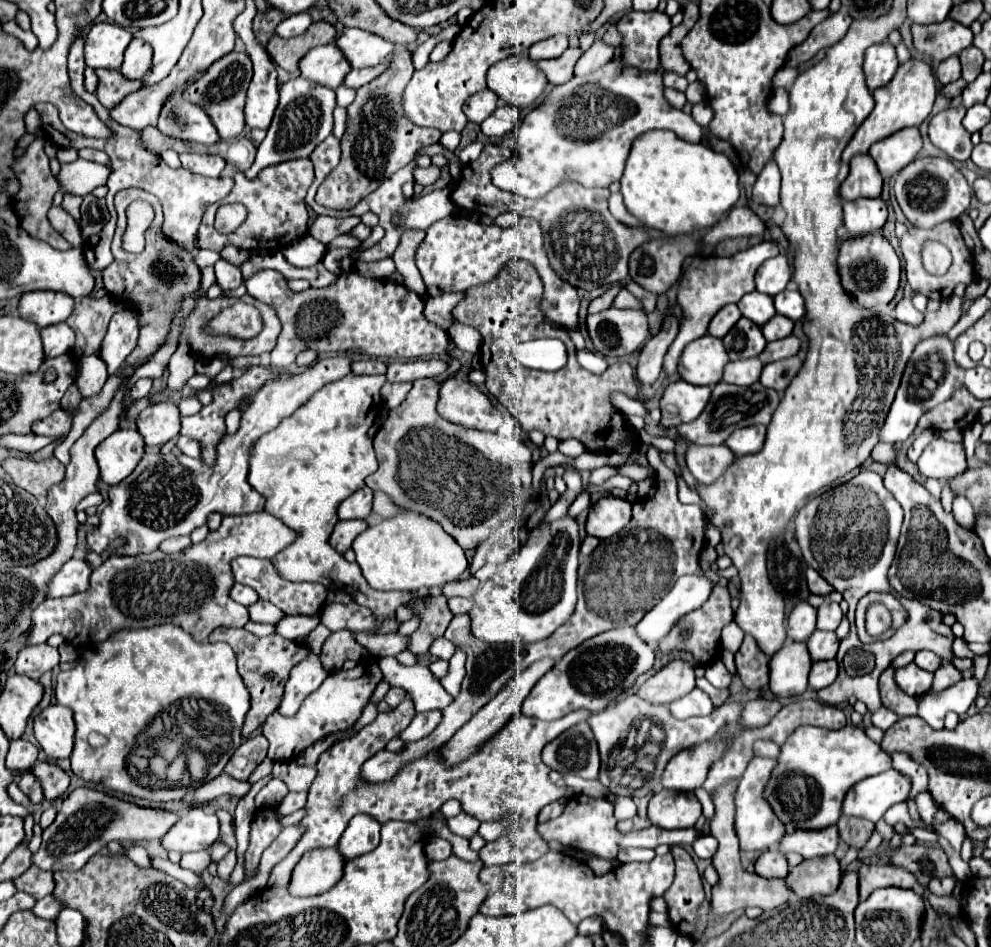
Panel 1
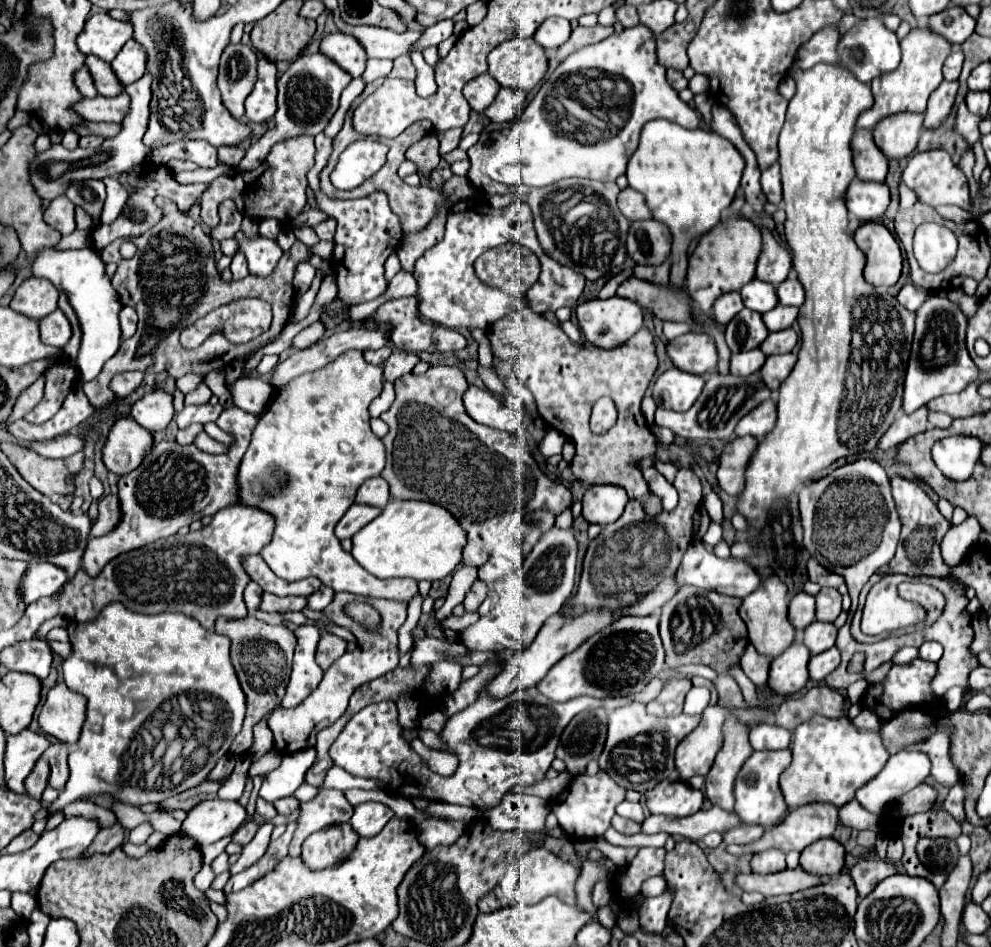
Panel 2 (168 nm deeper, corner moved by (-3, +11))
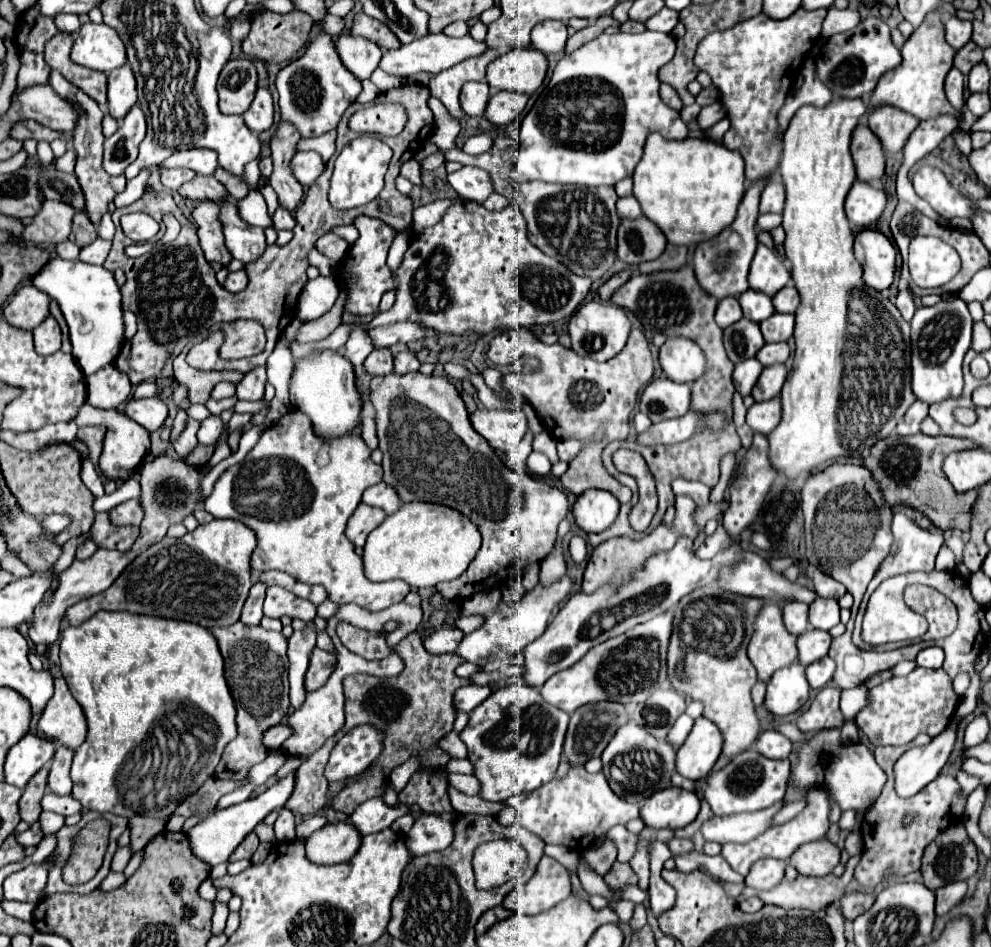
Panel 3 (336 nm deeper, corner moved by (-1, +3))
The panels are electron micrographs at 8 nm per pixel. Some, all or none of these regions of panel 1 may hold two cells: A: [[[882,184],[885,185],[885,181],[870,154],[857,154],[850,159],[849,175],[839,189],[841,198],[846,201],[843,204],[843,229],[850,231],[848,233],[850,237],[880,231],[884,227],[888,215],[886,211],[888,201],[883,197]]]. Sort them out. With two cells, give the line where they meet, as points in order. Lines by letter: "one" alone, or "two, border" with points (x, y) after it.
A: two, border (882, 197), (859, 197), (846, 201)

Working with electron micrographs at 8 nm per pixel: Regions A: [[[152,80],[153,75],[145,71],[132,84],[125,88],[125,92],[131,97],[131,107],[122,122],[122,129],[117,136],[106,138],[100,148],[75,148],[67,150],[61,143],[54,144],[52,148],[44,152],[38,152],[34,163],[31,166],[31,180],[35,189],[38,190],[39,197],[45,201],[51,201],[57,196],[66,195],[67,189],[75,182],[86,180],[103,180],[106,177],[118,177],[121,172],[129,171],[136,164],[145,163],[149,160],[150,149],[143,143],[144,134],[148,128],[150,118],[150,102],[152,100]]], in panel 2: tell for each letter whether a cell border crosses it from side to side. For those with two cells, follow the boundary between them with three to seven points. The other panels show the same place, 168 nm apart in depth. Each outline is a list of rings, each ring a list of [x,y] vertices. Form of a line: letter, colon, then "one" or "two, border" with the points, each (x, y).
A: one

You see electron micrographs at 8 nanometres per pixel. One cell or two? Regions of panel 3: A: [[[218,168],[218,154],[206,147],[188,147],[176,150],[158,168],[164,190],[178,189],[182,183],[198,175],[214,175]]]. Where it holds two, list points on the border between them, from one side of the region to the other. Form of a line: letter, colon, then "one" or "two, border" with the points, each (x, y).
A: two, border (161, 166), (188, 167), (197, 175)

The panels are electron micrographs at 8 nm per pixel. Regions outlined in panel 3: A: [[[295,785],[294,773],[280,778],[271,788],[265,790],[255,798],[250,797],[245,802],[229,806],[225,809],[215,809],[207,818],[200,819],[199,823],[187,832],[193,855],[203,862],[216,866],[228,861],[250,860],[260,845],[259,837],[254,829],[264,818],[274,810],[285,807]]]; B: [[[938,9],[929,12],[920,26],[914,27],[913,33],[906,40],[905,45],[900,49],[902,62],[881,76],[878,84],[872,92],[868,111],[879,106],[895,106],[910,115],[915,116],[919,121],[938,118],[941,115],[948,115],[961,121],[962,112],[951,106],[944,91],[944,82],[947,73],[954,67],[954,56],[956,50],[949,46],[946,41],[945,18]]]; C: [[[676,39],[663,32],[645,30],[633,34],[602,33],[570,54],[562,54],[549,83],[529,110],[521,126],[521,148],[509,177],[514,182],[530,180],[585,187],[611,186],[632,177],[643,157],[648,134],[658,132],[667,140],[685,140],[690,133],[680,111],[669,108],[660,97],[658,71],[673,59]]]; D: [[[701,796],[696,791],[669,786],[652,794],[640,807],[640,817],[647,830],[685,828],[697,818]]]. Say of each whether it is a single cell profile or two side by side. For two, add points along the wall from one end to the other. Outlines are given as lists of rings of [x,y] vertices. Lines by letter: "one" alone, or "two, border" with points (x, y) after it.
A: two, border (253, 832), (251, 831), (234, 848), (228, 857), (229, 860)
B: one
C: one
D: one

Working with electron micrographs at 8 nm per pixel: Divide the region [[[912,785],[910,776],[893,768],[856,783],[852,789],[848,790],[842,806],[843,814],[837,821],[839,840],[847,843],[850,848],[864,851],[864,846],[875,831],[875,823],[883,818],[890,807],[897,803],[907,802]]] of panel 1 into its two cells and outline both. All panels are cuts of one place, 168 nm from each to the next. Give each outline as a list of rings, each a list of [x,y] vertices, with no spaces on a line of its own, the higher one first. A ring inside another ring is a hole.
[[[887,769],[879,775],[856,783],[845,796],[842,813],[877,823],[890,807],[907,802],[912,789],[910,776],[896,769]]]
[[[842,814],[837,821],[839,840],[847,843],[850,848],[854,847],[862,852],[875,831],[874,826],[875,824],[868,822],[867,819]]]

